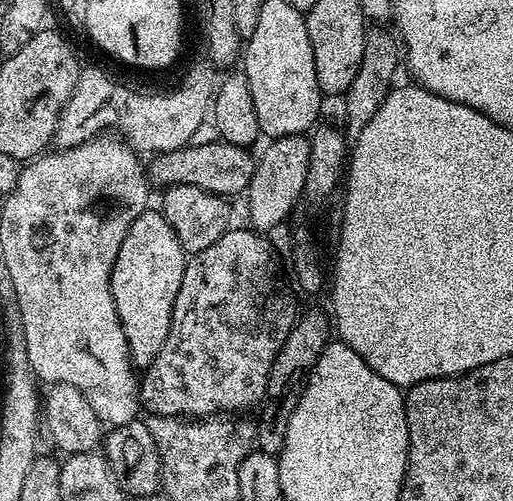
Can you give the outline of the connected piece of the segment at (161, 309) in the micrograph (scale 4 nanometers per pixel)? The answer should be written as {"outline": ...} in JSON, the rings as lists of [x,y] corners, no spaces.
{"outline":[[[145,210],[134,218],[110,278],[110,290],[114,294],[114,306],[126,334],[128,354],[133,365],[143,370],[162,350],[170,334],[170,322],[174,314],[174,302],[182,286],[182,274],[186,263],[184,247],[178,242],[178,234],[166,222],[164,213],[159,210]]]}

